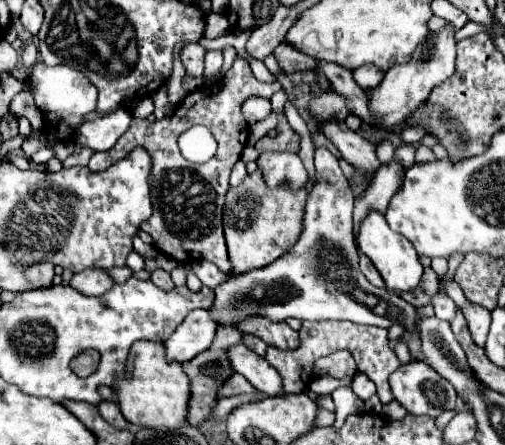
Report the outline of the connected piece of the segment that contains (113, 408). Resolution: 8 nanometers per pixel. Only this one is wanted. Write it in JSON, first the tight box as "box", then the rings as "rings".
{"box":[99,401,129,427],"rings":[[[103,401],[103,405],[99,405],[99,413],[103,419],[107,419],[111,425],[115,427],[129,427],[129,423],[125,421],[125,417],[121,415],[119,411],[119,405],[117,403],[111,403],[111,401]]]}

